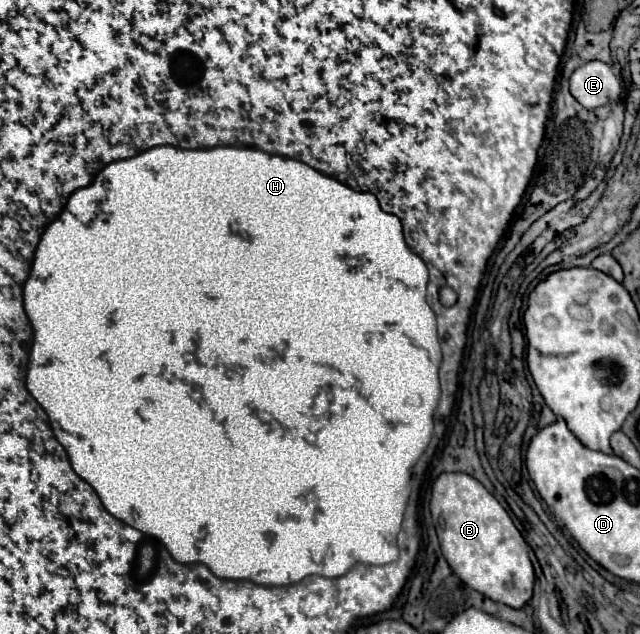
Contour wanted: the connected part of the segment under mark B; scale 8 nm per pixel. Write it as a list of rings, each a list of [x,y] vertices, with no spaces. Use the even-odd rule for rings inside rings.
[[[443,472],[433,484],[431,516],[433,516],[433,524],[435,524],[439,544],[441,544],[447,564],[451,566],[455,576],[459,576],[469,588],[511,608],[523,608],[531,600],[535,572],[529,559],[530,547],[519,534],[519,530],[515,528],[505,508],[487,492],[487,488],[479,480],[461,472]]]

